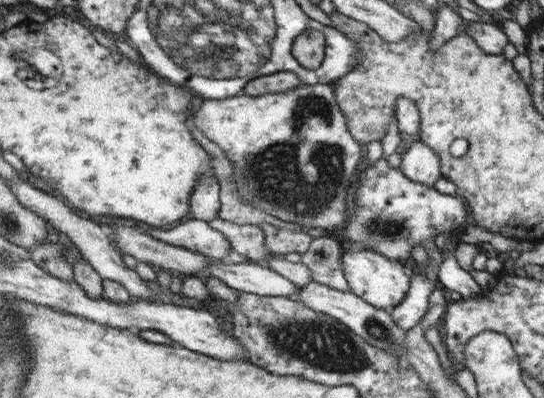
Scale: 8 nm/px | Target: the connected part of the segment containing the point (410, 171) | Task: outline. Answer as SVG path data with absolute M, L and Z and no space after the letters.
M421 141L413 142L401 154L401 172L414 183L434 186L442 178L437 152Z

